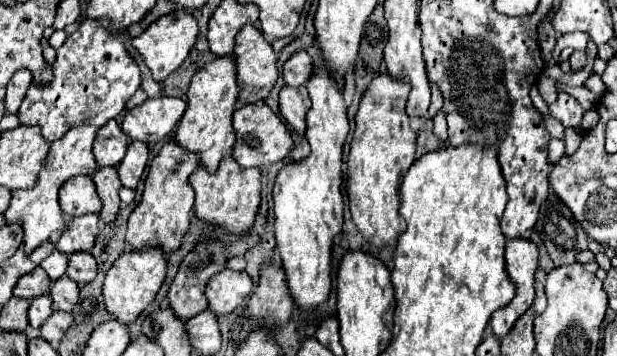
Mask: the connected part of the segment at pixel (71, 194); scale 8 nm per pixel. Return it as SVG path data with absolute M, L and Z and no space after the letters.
M72 177L60 187L58 201L62 205L62 211L66 215L86 215L86 213L98 213L102 209L102 201L96 193L96 185L92 183L92 177Z

